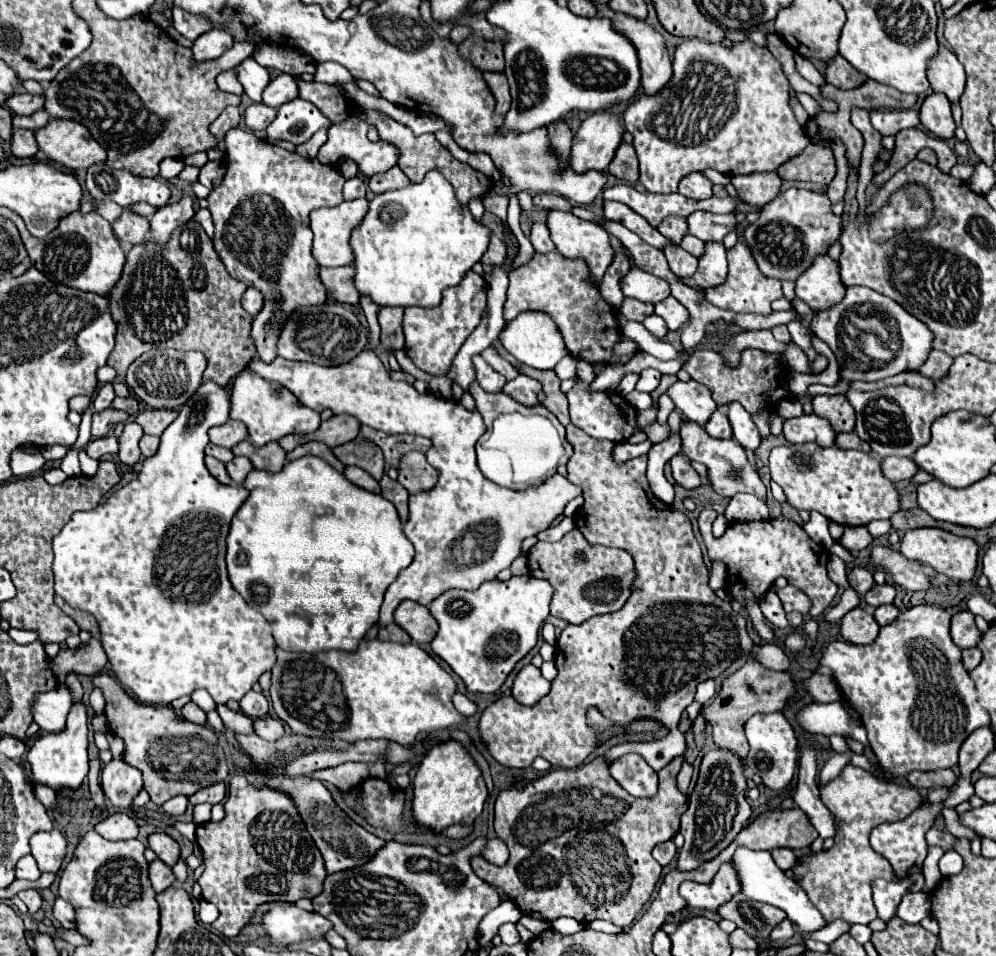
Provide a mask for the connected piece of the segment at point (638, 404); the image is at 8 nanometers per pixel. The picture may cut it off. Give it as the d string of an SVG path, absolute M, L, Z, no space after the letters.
M630 391L628 395L626 395L626 401L632 405L632 407L636 407L638 411L642 411L642 409L648 409L648 407L652 407L652 397L650 397L650 393L640 393L640 391Z

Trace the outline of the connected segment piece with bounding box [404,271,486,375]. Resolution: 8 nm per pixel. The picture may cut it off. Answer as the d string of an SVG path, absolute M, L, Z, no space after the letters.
M470 271L464 281L456 287L448 287L444 291L442 303L432 309L424 307L406 307L404 313L404 335L406 335L406 353L408 357L430 375L444 375L458 349L466 341L466 337L476 329L482 313L486 309L486 281Z

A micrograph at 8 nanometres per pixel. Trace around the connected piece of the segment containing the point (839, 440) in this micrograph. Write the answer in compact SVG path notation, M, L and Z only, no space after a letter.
M854 431L850 433L838 433L836 435L836 445L840 449L860 449L860 451L870 451L870 447L866 445L866 441L862 441Z

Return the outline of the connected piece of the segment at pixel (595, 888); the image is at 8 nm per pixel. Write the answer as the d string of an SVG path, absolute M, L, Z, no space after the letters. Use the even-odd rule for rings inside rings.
M683 756L677 757L658 772L658 792L648 799L628 795L610 777L608 763L600 757L576 769L554 769L522 789L502 791L496 799L494 829L498 839L508 845L510 859L504 867L498 867L476 855L472 857L474 873L506 893L528 917L542 921L572 917L584 925L594 919L606 919L628 927L650 899L662 873L660 863L650 855L652 849L680 831L680 815L688 809L688 797L680 793L676 779L684 760Z

